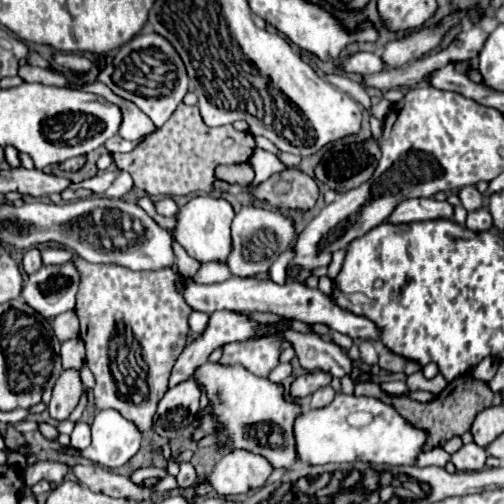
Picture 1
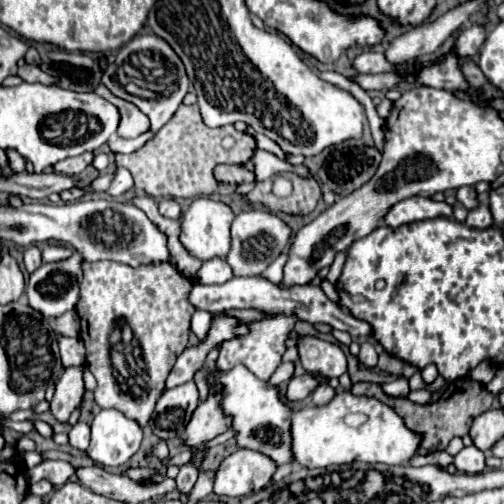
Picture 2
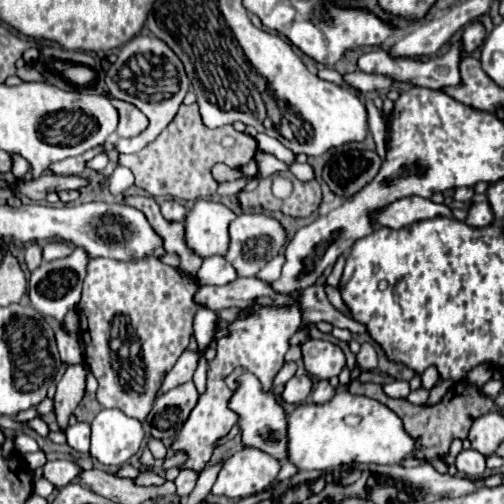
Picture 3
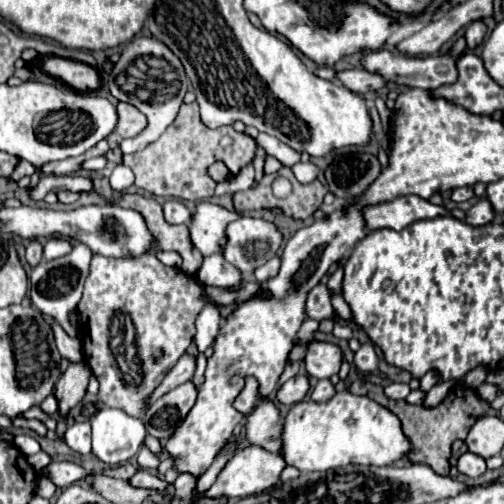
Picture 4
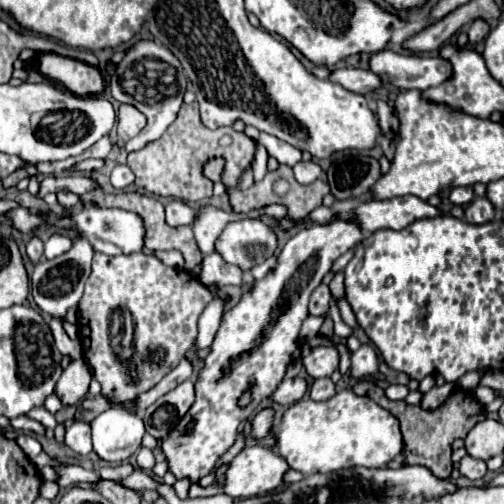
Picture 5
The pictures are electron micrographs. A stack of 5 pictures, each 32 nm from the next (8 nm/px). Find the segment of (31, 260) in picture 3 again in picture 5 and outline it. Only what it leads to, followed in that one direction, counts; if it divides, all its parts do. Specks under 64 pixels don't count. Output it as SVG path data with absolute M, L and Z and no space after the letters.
M32 236L28 242L26 242L26 252L28 252L28 258L32 262L38 262L44 254L44 242L38 238L38 236Z

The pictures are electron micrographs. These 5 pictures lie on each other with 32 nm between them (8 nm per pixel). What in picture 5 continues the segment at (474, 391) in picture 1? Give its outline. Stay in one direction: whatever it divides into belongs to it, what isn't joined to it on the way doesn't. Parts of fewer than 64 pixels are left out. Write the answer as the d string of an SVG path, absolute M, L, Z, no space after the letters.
M360 380L356 386L354 386L354 392L360 394L360 396L368 396L372 398L376 404L380 404L382 408L386 408L398 422L400 422L400 432L402 432L402 438L404 438L404 450L402 450L402 456L404 456L404 464L406 466L426 466L436 478L450 478L450 472L452 472L452 460L450 460L450 454L452 454L452 442L456 438L466 438L466 424L476 418L476 414L482 412L482 406L476 402L476 398L472 396L472 392L468 390L462 390L462 388L454 388L454 392L450 394L450 398L436 410L422 410L420 406L410 406L406 404L404 400L400 402L392 402L384 396L382 388L378 388L374 382L370 380Z

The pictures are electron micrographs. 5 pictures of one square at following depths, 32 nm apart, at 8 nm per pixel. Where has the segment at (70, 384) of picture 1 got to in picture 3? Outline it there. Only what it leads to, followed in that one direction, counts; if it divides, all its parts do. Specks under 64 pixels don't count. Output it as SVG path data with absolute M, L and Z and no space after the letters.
M74 364L74 366L66 368L64 376L56 384L54 406L56 406L56 418L58 418L60 430L68 428L68 418L70 418L72 410L84 398L86 376L88 376L88 368L84 364Z

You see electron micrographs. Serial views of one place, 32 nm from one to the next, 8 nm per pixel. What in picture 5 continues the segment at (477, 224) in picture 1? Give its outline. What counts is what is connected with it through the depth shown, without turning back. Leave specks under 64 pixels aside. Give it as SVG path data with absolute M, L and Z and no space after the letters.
M476 196L468 204L464 218L470 224L484 224L484 222L490 222L496 218L496 208L492 206L492 202L486 196Z

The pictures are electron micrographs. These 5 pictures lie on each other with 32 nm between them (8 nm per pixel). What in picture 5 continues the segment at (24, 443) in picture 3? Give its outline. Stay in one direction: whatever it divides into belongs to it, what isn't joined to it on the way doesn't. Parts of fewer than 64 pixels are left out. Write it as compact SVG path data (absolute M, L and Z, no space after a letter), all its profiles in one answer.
M19 435L16 442L28 457L35 457L42 451L41 444L32 435Z

